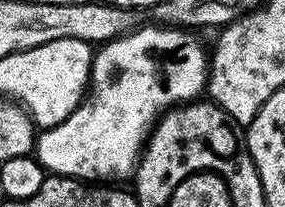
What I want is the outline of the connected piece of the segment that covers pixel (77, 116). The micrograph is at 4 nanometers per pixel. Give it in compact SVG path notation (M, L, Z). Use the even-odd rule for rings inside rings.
M149 22L144 26L138 26L131 32L126 32L124 36L118 36L116 40L107 40L100 45L92 53L93 62L90 70L88 91L85 93L81 104L65 121L59 122L53 127L46 127L35 140L35 155L41 167L46 173L54 176L70 176L76 180L86 182L109 182L112 176L126 176L126 178L134 175L137 167L137 161L141 154L141 149L145 146L145 141L149 139L150 132L153 131L153 125L157 123L159 117L168 112L170 108L178 104L187 104L196 101L198 97L206 91L207 73L209 70L209 60L207 59L207 48L201 45L201 40L196 31L187 28L174 28L172 26L162 26L156 22Z

